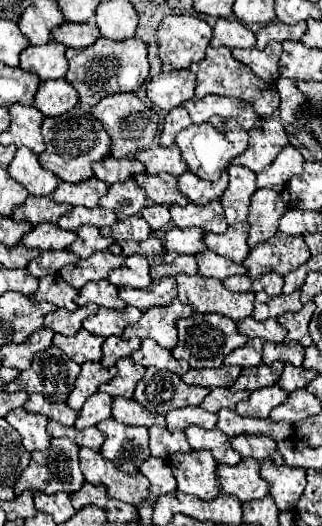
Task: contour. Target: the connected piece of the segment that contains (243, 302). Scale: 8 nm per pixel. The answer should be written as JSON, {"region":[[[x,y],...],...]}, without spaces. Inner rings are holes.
{"region":[[[177,275],[179,301],[191,305],[197,313],[221,313],[233,321],[241,321],[253,313],[255,293],[233,293],[219,279],[201,275]]]}

